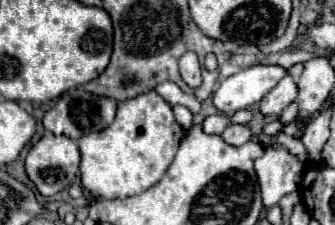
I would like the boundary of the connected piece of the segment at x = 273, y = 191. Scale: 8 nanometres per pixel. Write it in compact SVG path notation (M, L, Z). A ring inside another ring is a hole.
M266 147L264 155L254 161L258 175L262 203L266 209L278 205L278 201L302 187L306 165L298 161L286 147Z

